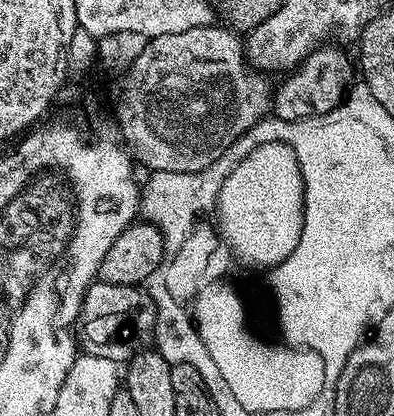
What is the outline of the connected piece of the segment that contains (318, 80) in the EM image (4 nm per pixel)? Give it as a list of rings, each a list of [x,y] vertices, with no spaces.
[[[321,45],[305,57],[291,72],[292,80],[284,88],[277,90],[274,95],[274,115],[288,123],[298,119],[312,119],[315,115],[330,113],[338,104],[343,103],[349,90],[348,78],[354,71],[354,63],[348,60],[344,51],[339,51],[333,45]]]

